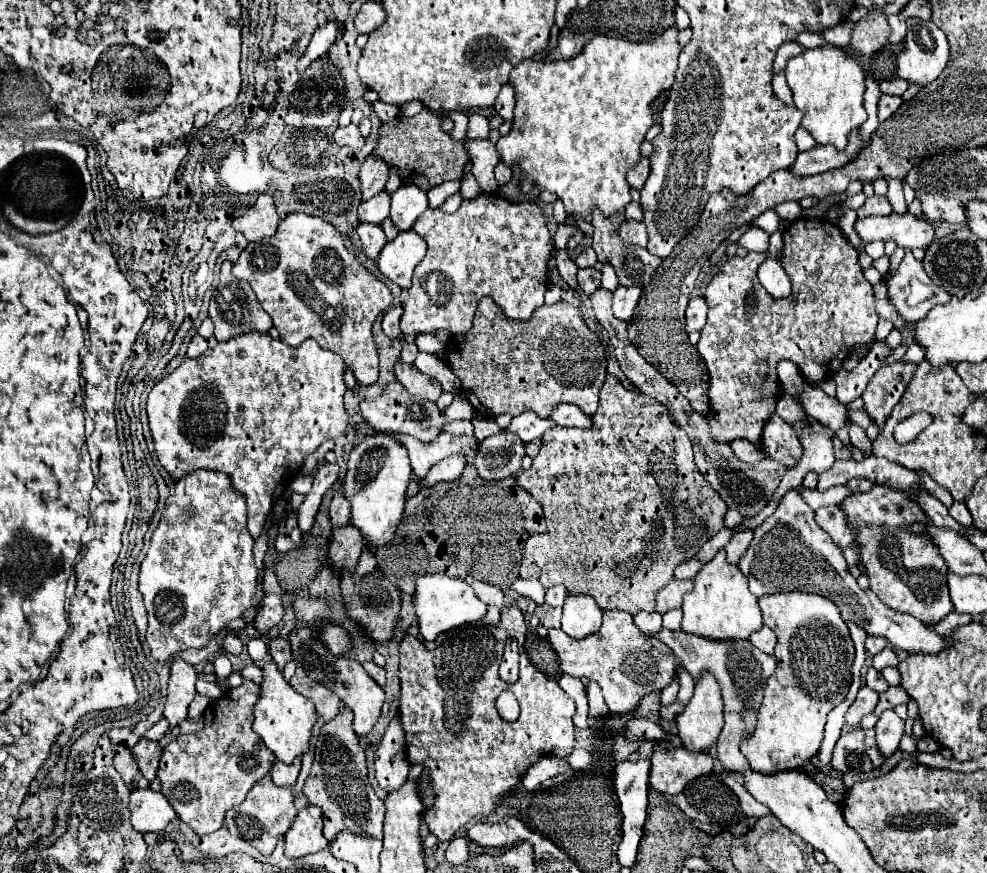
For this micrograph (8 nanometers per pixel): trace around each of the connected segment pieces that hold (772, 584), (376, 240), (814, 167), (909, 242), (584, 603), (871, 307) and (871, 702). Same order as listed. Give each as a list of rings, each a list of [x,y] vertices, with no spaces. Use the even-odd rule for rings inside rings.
[[[797,489],[789,491],[777,511],[753,531],[753,541],[737,567],[741,567],[741,573],[747,577],[753,595],[761,597],[783,591],[817,593],[839,607],[845,623],[855,623],[867,635],[883,637],[897,649],[905,649],[909,653],[939,653],[947,645],[941,635],[925,627],[913,615],[885,607],[871,589],[863,591],[857,585],[857,579],[849,573],[843,551],[829,539],[829,533],[817,525],[815,511],[799,497]]]
[[[361,223],[357,227],[357,235],[361,239],[361,245],[363,245],[363,253],[369,257],[369,259],[377,259],[383,245],[385,245],[385,233],[379,225],[369,225],[369,223]]]
[[[857,129],[849,135],[849,145],[845,151],[837,151],[833,145],[817,145],[809,151],[803,151],[797,155],[797,161],[793,163],[793,167],[789,167],[789,171],[797,177],[811,177],[829,169],[837,169],[845,163],[851,161],[851,157],[855,157],[859,153],[859,135]]]
[[[891,213],[887,217],[865,217],[857,219],[855,233],[863,239],[863,243],[871,241],[893,241],[897,247],[915,249],[915,247],[927,247],[933,241],[933,227],[923,221],[915,219],[911,213]]]
[[[585,595],[567,597],[563,605],[561,629],[573,639],[581,639],[591,635],[593,631],[599,631],[601,617],[603,611],[597,607],[597,603],[591,597]]]
[[[797,219],[789,223],[783,231],[783,249],[781,261],[791,279],[791,293],[789,297],[775,299],[771,297],[757,279],[759,265],[767,259],[767,253],[751,251],[747,257],[731,257],[725,261],[719,271],[713,275],[705,289],[705,301],[709,305],[709,319],[707,325],[701,329],[701,339],[695,345],[701,353],[707,371],[709,371],[709,439],[715,443],[731,443],[733,439],[745,439],[761,449],[761,435],[765,423],[775,413],[775,403],[781,393],[781,383],[777,377],[777,363],[787,359],[793,361],[807,383],[817,385],[827,377],[833,377],[851,349],[857,343],[871,343],[875,337],[877,327],[877,313],[875,313],[875,299],[873,287],[863,277],[863,269],[859,265],[859,253],[849,245],[843,237],[841,229],[827,219]],[[747,295],[755,295],[755,309],[747,311],[745,299]]]
[[[861,687],[859,693],[857,693],[855,703],[849,707],[849,711],[847,711],[847,715],[845,715],[847,725],[855,727],[865,715],[873,713],[877,701],[879,701],[879,693],[875,693],[875,691],[869,689],[869,687]]]

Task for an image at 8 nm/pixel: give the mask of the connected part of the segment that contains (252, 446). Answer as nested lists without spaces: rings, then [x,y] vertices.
[[[245,333],[245,335],[237,335],[225,343],[219,343],[215,349],[207,349],[205,355],[197,357],[197,359],[185,359],[171,375],[167,375],[163,381],[159,381],[149,397],[147,397],[147,417],[149,417],[149,427],[151,427],[151,435],[155,441],[155,453],[159,463],[167,469],[167,473],[179,481],[181,477],[189,475],[195,469],[209,469],[209,471],[221,471],[225,475],[229,475],[233,487],[245,495],[247,501],[247,531],[253,535],[253,539],[259,539],[261,533],[265,531],[265,521],[267,515],[271,513],[273,503],[281,497],[281,493],[291,485],[291,481],[301,473],[303,461],[307,455],[311,455],[325,439],[329,437],[341,437],[343,431],[349,425],[349,417],[347,411],[343,407],[343,395],[347,391],[345,383],[343,383],[343,373],[345,373],[345,361],[339,355],[333,355],[327,349],[321,349],[317,341],[307,339],[303,345],[299,347],[289,347],[279,339],[269,337],[267,333]]]

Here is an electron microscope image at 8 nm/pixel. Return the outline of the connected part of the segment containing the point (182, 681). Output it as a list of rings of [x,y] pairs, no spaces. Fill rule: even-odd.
[[[177,657],[171,663],[167,701],[163,709],[163,717],[169,721],[169,729],[173,729],[181,719],[187,717],[189,703],[193,701],[195,695],[195,681],[197,681],[195,667]]]

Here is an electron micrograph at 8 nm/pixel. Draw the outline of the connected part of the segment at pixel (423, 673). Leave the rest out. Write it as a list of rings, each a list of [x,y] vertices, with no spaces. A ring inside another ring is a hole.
[[[503,607],[497,625],[479,625],[469,623],[457,629],[457,635],[451,637],[449,645],[439,645],[435,649],[427,649],[419,639],[405,635],[401,641],[401,663],[399,663],[399,679],[401,679],[401,697],[399,697],[399,717],[401,727],[405,731],[405,759],[411,765],[423,765],[433,779],[435,803],[429,811],[425,811],[423,821],[429,825],[429,833],[433,833],[439,841],[449,841],[467,821],[473,821],[479,815],[489,815],[491,809],[497,807],[497,799],[521,781],[525,771],[549,751],[571,751],[575,745],[573,737],[573,713],[575,703],[569,699],[555,679],[543,675],[525,653],[525,617],[517,607]],[[515,633],[515,639],[521,645],[521,677],[515,685],[509,685],[499,679],[499,659],[503,645],[499,641],[507,641]],[[501,691],[515,693],[521,715],[515,723],[507,723],[499,717],[495,709],[495,701]]]

